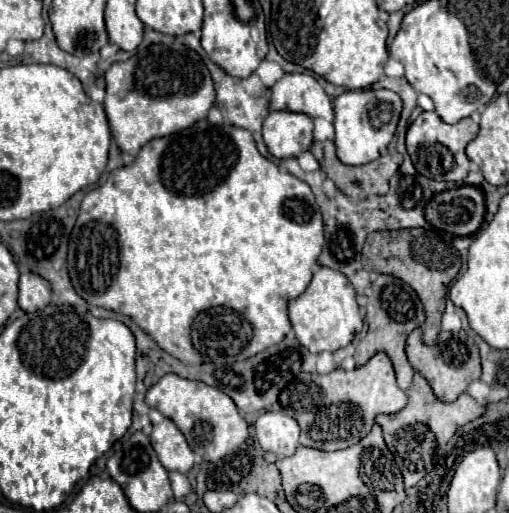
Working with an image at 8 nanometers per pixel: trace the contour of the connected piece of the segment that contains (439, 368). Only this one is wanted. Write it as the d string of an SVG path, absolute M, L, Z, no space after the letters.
M420 329L412 331L408 335L408 341L406 341L406 355L408 355L408 361L410 365L430 383L434 395L444 401L444 403L452 403L454 399L458 399L466 387L480 379L480 355L478 355L478 347L474 343L474 339L470 337L464 337L464 335L454 335L454 333L448 333L440 335L440 341L432 347L424 345L422 343L422 333Z

